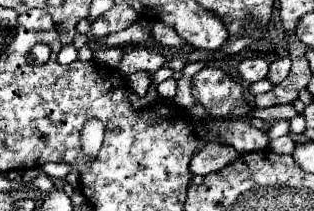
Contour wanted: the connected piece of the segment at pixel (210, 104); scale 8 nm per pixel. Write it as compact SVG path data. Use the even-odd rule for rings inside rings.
M203 67L193 77L193 97L207 109L207 113L211 117L233 117L233 115L245 117L245 115L249 115L249 117L259 117L263 121L279 121L279 119L291 121L297 115L293 105L275 105L275 107L269 107L269 109L251 107L251 103L247 103L245 89L239 83L235 83L231 77L227 77L221 69L215 69L215 67Z

